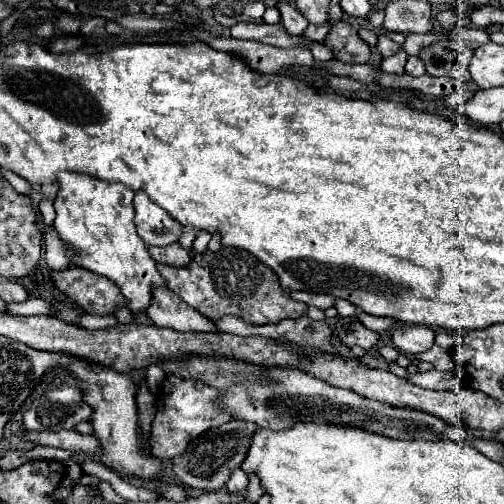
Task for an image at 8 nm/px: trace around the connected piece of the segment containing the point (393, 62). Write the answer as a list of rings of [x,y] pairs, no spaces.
[[[400,48],[394,56],[384,58],[380,68],[382,68],[384,72],[396,72],[396,74],[402,74],[402,72],[404,72],[404,64],[406,64],[406,60],[408,60],[408,54],[404,52],[404,48]]]

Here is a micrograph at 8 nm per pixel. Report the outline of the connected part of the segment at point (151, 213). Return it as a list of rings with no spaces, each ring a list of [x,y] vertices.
[[[136,192],[134,196],[134,224],[138,230],[138,236],[148,246],[168,246],[178,240],[182,234],[182,226],[172,220],[160,206],[156,206],[146,192]]]

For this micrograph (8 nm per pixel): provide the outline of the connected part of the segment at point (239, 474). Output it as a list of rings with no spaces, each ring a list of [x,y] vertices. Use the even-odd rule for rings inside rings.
[[[236,468],[232,474],[230,474],[230,480],[226,482],[226,488],[232,490],[232,492],[244,492],[248,486],[248,476],[246,472],[242,472],[240,468]]]

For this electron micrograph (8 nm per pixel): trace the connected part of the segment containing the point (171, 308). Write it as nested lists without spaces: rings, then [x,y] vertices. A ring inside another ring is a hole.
[[[154,288],[154,300],[146,314],[156,326],[166,326],[182,332],[218,332],[216,324],[210,322],[210,318],[202,316],[198,310],[192,310],[168,288]]]

